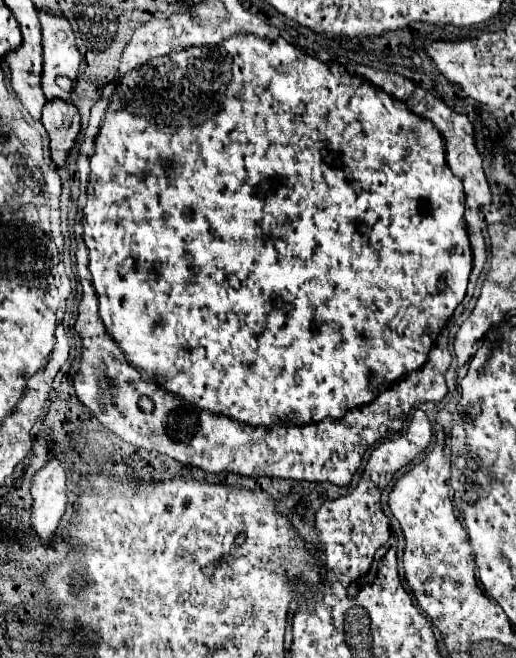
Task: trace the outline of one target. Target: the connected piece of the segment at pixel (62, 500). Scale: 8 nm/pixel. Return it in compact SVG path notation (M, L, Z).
M49 460L31 484L31 526L45 546L51 546L51 538L59 526L67 508L65 472L57 460Z

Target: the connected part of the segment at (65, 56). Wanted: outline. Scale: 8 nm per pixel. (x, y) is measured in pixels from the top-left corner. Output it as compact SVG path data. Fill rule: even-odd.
M39 10L39 20L43 28L43 94L47 100L71 100L77 82L77 70L81 64L81 54L77 52L73 30L65 18L51 16L45 10Z

